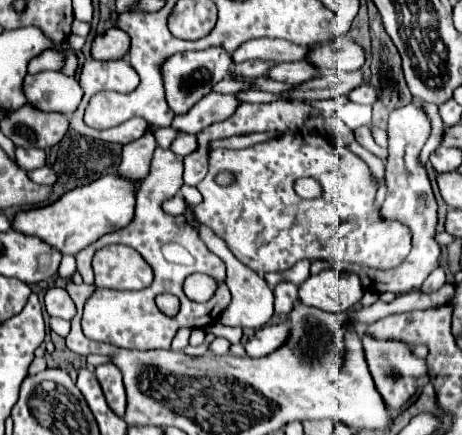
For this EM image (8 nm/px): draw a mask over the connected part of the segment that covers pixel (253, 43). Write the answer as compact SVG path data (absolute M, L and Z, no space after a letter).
M260 38L260 40L250 40L244 42L234 54L232 60L234 64L246 62L246 60L272 60L272 62L294 62L294 60L304 60L308 48L302 48L298 44L286 42L286 40L272 40L272 38Z

